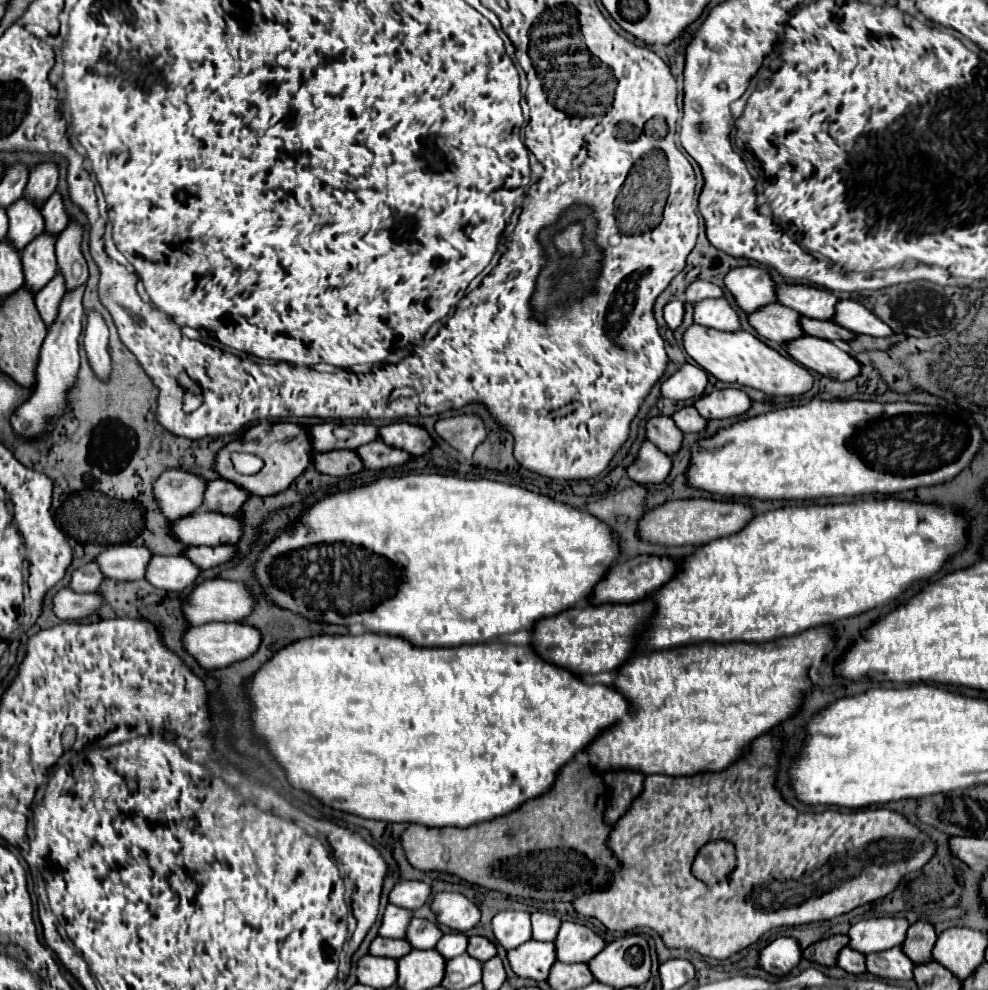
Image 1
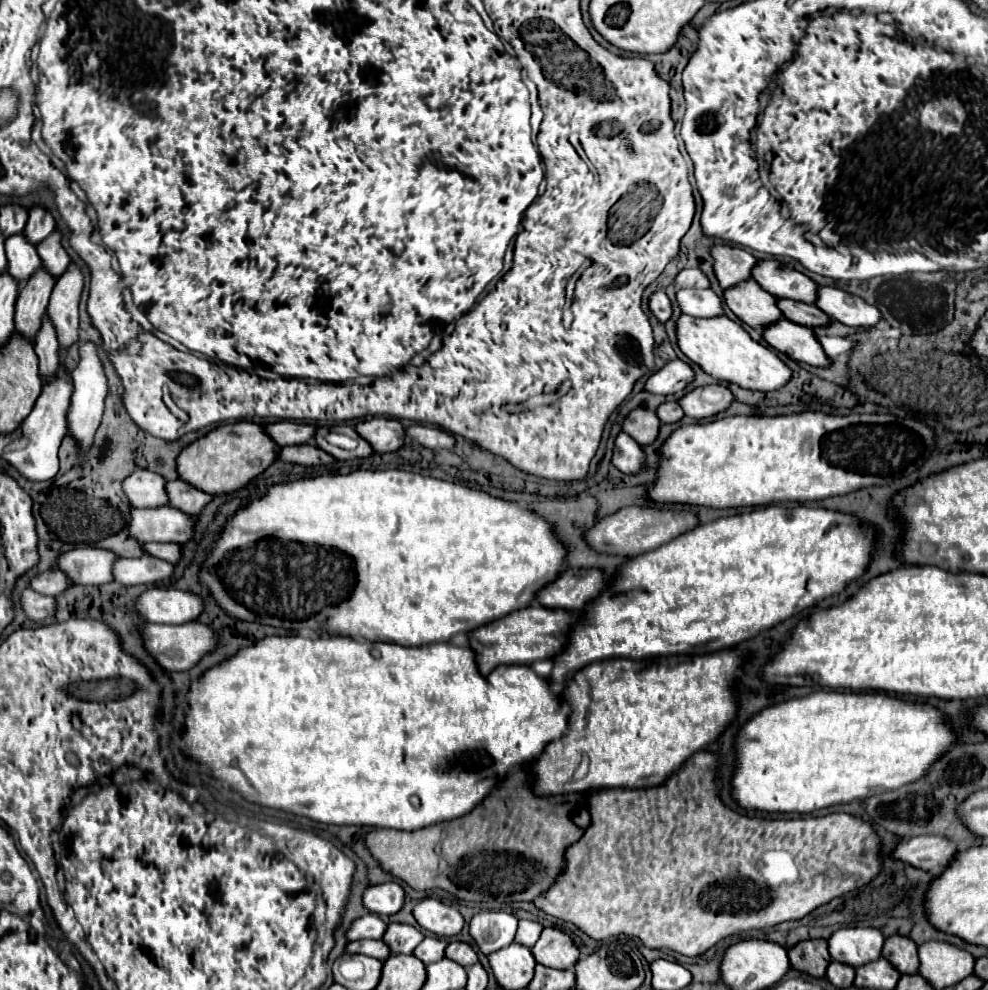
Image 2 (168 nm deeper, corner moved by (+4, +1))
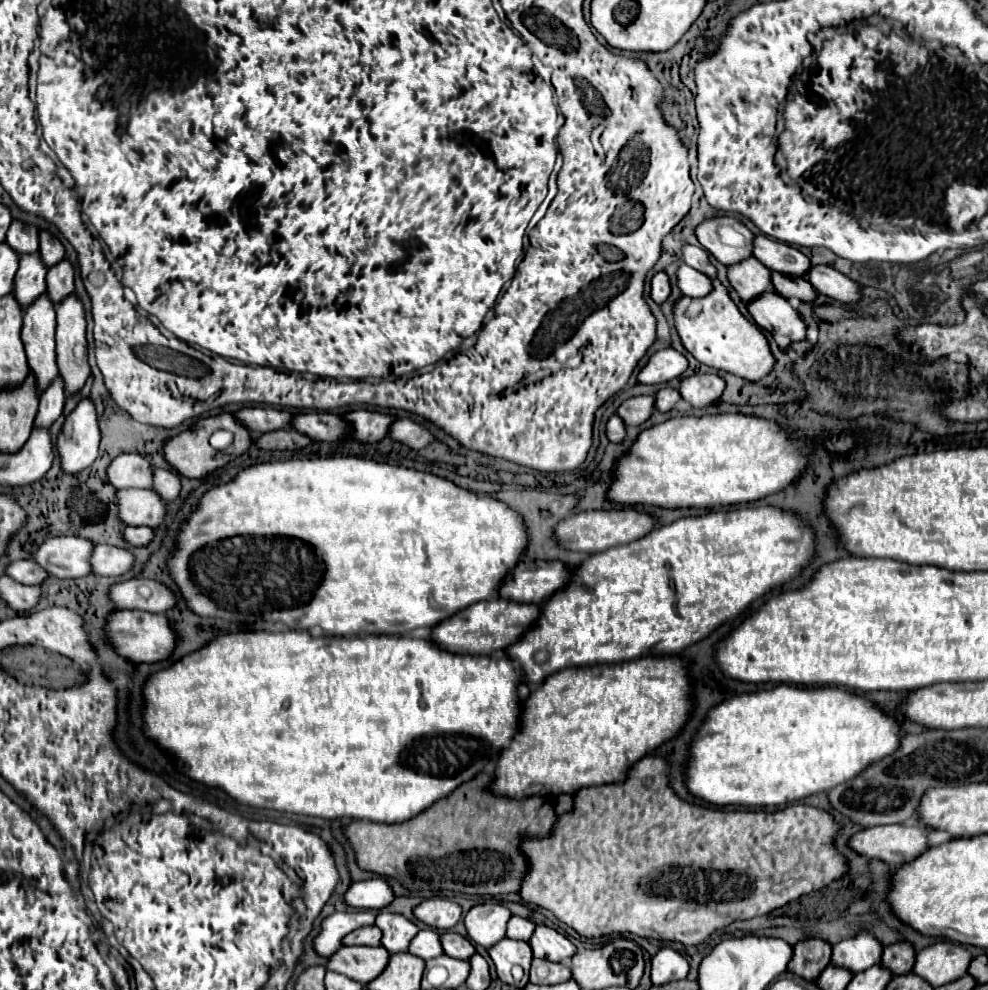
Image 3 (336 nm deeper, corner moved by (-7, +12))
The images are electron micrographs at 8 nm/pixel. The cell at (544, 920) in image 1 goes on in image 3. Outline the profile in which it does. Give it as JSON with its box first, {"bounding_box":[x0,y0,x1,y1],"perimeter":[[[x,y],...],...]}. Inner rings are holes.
{"bounding_box":[506,916,536,940],"perimeter":[[[512,916],[506,926],[506,936],[512,940],[528,940],[530,932],[534,932],[534,928],[536,926],[530,920],[520,918],[520,916]]]}

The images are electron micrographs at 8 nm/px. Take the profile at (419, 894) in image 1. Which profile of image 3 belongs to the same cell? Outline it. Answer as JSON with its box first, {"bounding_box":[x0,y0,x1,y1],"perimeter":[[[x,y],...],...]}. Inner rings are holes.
{"bounding_box":[344,878,394,910],"perimeter":[[[370,878],[350,884],[344,894],[344,902],[356,910],[378,910],[394,900],[392,888],[384,878]]]}

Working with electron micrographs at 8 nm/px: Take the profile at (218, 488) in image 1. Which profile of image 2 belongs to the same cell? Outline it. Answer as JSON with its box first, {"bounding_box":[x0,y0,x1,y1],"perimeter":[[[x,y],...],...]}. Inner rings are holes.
{"bounding_box":[167,479,213,515],"perimeter":[[[183,479],[169,481],[167,493],[171,493],[171,507],[177,507],[179,511],[189,515],[199,515],[205,509],[205,505],[213,501],[213,495],[193,487],[191,483],[183,483]]]}

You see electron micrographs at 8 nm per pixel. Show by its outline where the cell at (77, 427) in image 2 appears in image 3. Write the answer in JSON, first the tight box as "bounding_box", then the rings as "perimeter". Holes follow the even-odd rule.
{"bounding_box":[56,400,100,474],"perimeter":[[[82,400],[76,410],[66,418],[58,440],[56,452],[60,458],[60,470],[64,474],[78,474],[88,468],[98,456],[100,430],[96,420],[96,408],[92,400]]]}

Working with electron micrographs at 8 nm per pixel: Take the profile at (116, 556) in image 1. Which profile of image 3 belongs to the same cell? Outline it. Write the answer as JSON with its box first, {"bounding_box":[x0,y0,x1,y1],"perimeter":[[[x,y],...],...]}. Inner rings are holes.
{"bounding_box":[32,536,90,578],"perimeter":[[[62,536],[48,538],[34,552],[32,560],[48,572],[48,576],[56,578],[82,578],[90,572],[90,540],[82,540],[78,536]]]}

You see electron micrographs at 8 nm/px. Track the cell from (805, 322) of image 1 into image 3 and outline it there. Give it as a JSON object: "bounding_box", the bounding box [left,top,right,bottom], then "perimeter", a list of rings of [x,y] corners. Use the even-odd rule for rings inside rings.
{"bounding_box":[770,272,816,302],"perimeter":[[[772,272],[770,276],[772,286],[776,288],[776,292],[784,298],[798,298],[802,302],[812,302],[816,298],[816,292],[812,288],[812,284],[804,278],[796,278],[796,276],[782,276],[780,272]]]}

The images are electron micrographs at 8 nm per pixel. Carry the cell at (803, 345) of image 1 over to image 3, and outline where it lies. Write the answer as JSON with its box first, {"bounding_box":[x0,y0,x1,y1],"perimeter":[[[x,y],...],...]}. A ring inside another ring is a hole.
{"bounding_box":[748,292,806,342],"perimeter":[[[764,292],[750,300],[748,312],[760,328],[774,336],[784,336],[790,342],[800,342],[806,338],[806,326],[800,320],[798,310],[776,292]]]}

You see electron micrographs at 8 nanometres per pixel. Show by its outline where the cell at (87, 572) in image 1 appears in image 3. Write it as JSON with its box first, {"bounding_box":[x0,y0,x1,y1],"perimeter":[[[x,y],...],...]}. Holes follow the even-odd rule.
{"bounding_box":[6,560,46,584],"perimeter":[[[22,560],[22,562],[10,562],[6,566],[6,576],[10,576],[12,580],[20,582],[20,584],[40,584],[46,576],[46,572],[42,572],[42,568],[38,568],[32,560]]]}

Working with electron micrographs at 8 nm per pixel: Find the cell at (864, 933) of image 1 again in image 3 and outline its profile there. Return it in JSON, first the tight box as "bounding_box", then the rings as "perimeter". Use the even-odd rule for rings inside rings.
{"bounding_box":[830,932,882,974],"perimeter":[[[860,932],[854,938],[834,944],[830,962],[852,974],[858,974],[858,972],[864,972],[870,966],[878,964],[878,956],[882,956],[880,942],[874,936]]]}

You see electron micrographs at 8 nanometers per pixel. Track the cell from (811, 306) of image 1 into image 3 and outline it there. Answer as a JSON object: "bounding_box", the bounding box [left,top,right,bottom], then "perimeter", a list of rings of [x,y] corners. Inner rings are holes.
{"bounding_box":[752,236,810,276],"perimeter":[[[754,236],[752,254],[768,268],[782,272],[786,276],[804,276],[806,268],[810,268],[810,260],[794,246],[788,246],[778,240],[770,240],[768,236]]]}

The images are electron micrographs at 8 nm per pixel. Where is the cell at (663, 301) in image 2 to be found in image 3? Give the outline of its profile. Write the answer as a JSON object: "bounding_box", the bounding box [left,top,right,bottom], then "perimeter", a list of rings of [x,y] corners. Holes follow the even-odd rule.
{"bounding_box":[650,272,670,304],"perimeter":[[[656,272],[656,274],[652,276],[652,280],[650,280],[650,288],[652,288],[650,298],[652,298],[656,304],[662,304],[662,302],[668,298],[668,294],[670,294],[668,276],[666,276],[664,272]]]}

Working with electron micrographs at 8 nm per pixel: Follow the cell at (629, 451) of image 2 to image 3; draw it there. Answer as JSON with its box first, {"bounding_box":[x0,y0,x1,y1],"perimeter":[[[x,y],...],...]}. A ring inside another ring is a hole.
{"bounding_box":[606,414,626,442],"perimeter":[[[612,414],[606,422],[606,436],[608,436],[610,442],[622,442],[624,436],[626,436],[626,428],[616,414]]]}

